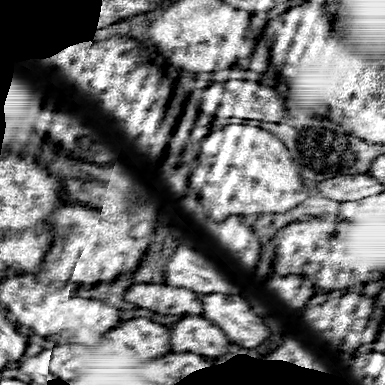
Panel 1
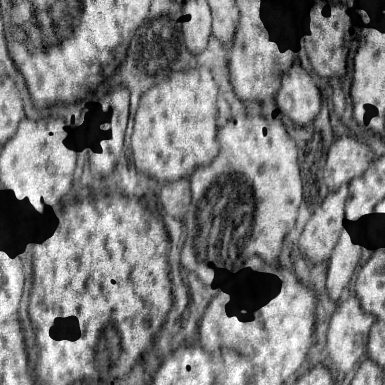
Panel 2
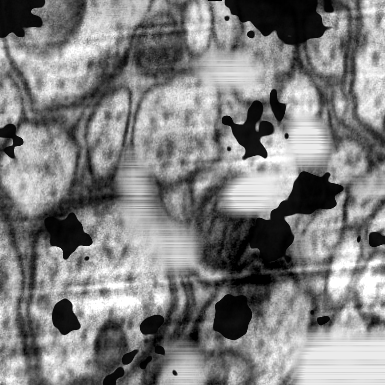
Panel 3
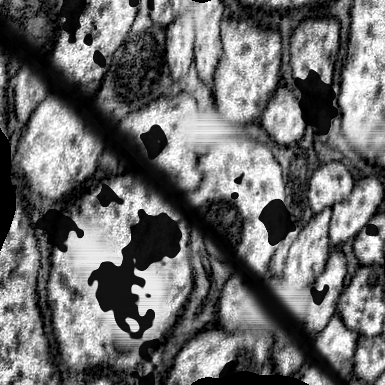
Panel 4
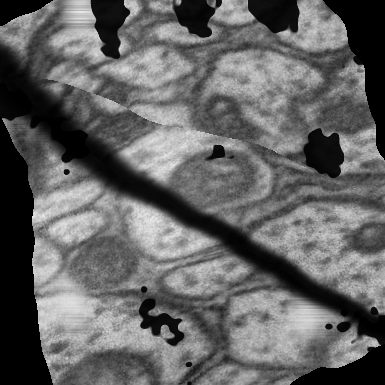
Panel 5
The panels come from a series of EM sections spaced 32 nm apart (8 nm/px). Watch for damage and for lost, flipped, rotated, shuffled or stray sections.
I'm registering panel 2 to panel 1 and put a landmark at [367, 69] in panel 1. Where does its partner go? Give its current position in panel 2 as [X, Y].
[92, 10]

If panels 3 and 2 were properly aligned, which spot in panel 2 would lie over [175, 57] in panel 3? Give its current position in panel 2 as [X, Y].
[175, 57]

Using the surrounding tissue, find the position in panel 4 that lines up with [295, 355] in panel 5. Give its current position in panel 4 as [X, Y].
[24, 165]

